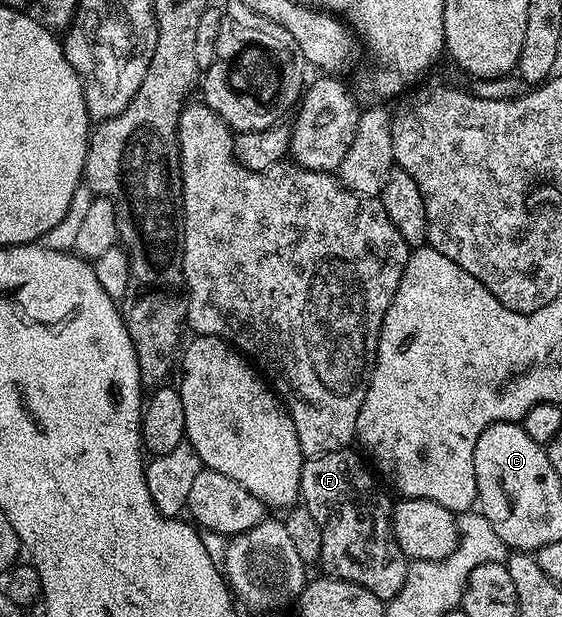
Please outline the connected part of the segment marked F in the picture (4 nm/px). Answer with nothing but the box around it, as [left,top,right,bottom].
[300,449,410,601]

